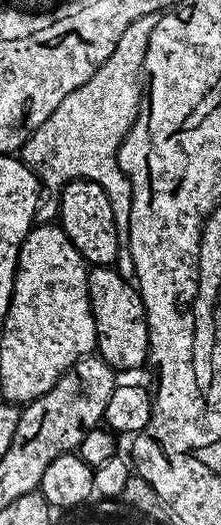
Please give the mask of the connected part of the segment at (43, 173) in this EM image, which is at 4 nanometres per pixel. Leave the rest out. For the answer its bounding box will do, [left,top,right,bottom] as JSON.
[21,16,157,247]

